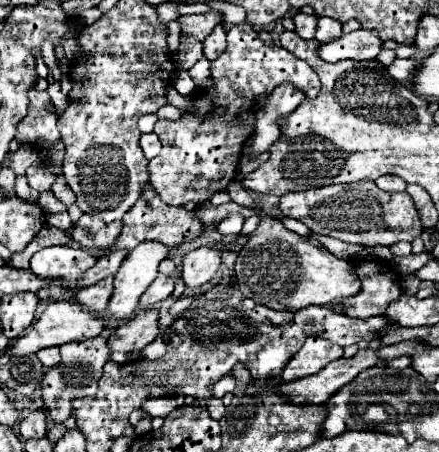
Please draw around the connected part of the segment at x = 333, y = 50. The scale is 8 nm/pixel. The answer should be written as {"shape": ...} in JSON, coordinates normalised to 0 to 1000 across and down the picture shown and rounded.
{"shape":[[[813,64],[777,86],[754,95],[736,95],[727,108],[727,126],[749,139],[777,131],[854,131],[872,108],[872,91],[859,69],[850,64]]]}

